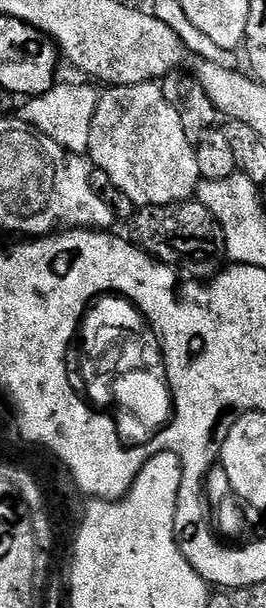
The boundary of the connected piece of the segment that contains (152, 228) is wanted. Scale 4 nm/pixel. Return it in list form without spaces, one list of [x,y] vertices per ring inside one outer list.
[[[183,199],[173,205],[145,205],[134,212],[123,225],[126,240],[164,265],[179,267],[182,261],[209,252],[215,237],[217,241],[215,223],[204,206],[195,199]]]

